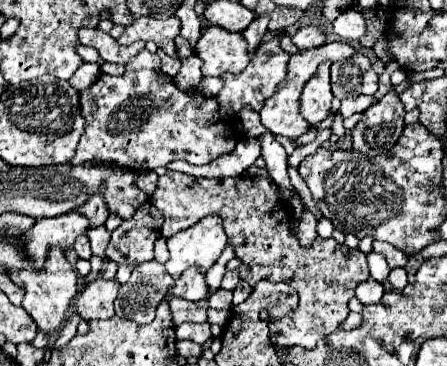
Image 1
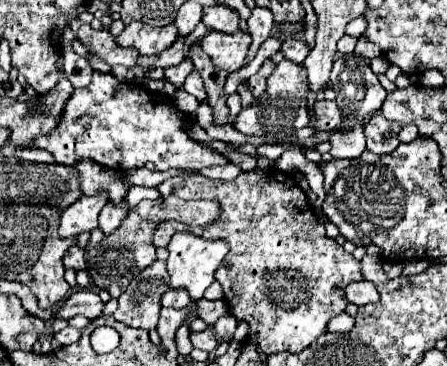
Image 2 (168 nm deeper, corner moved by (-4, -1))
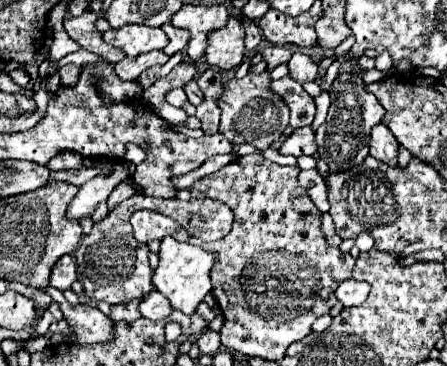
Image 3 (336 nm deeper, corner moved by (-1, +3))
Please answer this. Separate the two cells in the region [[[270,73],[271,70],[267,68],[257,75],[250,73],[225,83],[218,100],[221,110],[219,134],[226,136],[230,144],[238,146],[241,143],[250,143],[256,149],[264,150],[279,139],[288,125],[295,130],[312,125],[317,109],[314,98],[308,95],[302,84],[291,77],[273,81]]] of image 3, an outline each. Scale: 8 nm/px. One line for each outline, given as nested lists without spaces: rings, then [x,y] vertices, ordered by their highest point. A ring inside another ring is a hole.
[[[267,68],[257,75],[250,73],[243,78],[233,78],[225,83],[221,98],[218,100],[221,110],[219,134],[226,136],[226,140],[230,141],[230,144],[238,146],[241,143],[250,143],[256,149],[264,150],[270,148],[270,145],[277,141],[284,133],[284,129],[288,127],[290,120],[289,105],[283,101],[282,96],[270,89],[271,82],[273,81],[270,73],[271,70]]]
[[[286,76],[278,81],[272,81],[270,89],[282,96],[283,101],[289,105],[289,125],[292,129],[297,130],[312,125],[317,107],[314,98],[308,95],[307,91],[302,88],[302,84]]]

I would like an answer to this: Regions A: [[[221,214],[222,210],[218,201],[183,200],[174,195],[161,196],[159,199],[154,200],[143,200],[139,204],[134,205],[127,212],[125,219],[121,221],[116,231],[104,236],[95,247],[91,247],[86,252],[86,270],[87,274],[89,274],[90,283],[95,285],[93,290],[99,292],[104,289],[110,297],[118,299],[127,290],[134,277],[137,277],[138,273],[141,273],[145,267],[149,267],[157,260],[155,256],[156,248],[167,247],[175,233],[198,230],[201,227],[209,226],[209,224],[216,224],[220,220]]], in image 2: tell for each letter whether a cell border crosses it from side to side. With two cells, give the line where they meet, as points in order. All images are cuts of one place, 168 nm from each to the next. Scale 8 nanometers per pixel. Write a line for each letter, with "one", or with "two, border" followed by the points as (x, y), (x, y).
A: two, border (193, 229), (179, 221), (171, 219), (162, 221), (151, 234), (151, 242), (155, 248)

